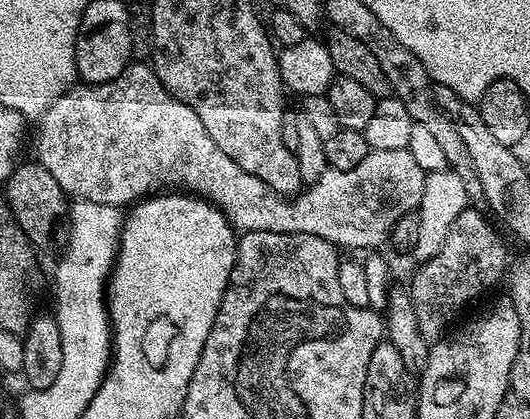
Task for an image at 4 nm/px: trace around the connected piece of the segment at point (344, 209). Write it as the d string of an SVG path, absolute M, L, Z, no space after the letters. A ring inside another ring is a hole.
M138 61L128 63L127 68L121 73L121 77L117 77L113 81L68 87L61 97L57 97L57 101L53 101L53 105L49 105L49 109L38 120L39 136L35 139L35 151L39 154L36 155L37 162L45 169L49 169L49 173L53 173L57 185L61 185L61 189L72 200L93 201L101 205L123 209L128 205L140 202L144 197L150 196L160 189L178 189L180 192L198 195L201 199L207 199L223 212L228 223L235 228L236 232L260 231L261 233L316 235L325 241L334 243L336 248L339 249L344 249L343 247L379 247L382 243L386 244L390 240L393 225L397 225L398 219L405 217L405 213L418 208L421 201L421 193L425 193L427 172L421 169L421 165L417 165L416 159L413 158L413 153L409 153L407 149L372 150L353 169L342 171L341 169L328 167L325 173L321 173L321 177L316 183L310 184L306 189L300 191L298 195L294 197L278 195L273 189L269 189L269 185L265 185L265 181L261 181L261 177L253 177L253 173L245 173L245 169L241 169L241 165L237 165L237 161L233 157L229 157L229 153L221 153L221 149L217 149L217 144L213 141L213 137L209 137L205 125L201 125L201 117L197 117L197 113L193 113L193 109L189 109L189 105L185 105L180 99L167 92L165 85L161 85L155 68L146 62L143 63L138 63Z

